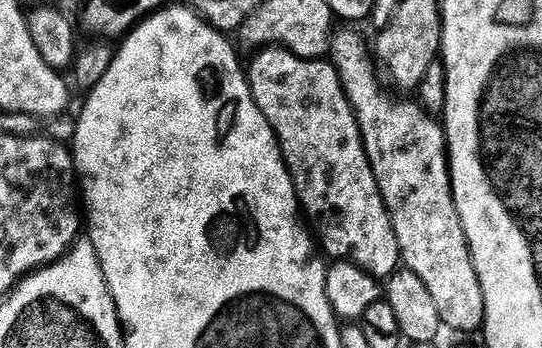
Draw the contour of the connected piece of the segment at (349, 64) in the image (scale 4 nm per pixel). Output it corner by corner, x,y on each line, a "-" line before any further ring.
343,31
334,36
333,39
333,66
339,73
339,79
343,82
343,92
347,94
347,100
351,103
351,108
355,110
355,120
359,123
359,131
363,134
363,144
367,150
367,156
371,162
371,168
375,171
375,176
379,182
379,192
383,194
383,198
387,205
387,212
391,215
391,224
395,230
395,236
399,242
399,253
402,262
405,264
406,270
417,273
417,277
421,277
421,281
425,281
425,289
429,289
429,294
433,296
433,305
437,305
440,320
444,324
447,323
455,331
476,331
478,332
483,325
483,310
485,309
485,301
483,300
483,290
481,289
481,281
475,272
475,266
471,260
471,250
467,244
467,238
463,232
463,226
459,220
459,214
455,208
455,198
451,192
451,172
449,170
449,156
447,154
447,137
443,130
443,124
438,118
432,117
418,102
414,103
398,103
395,99
390,99
383,92
383,87
379,84
379,75
375,72
376,60
373,58
372,52
369,50
369,43
362,39
359,35
354,35
351,31

